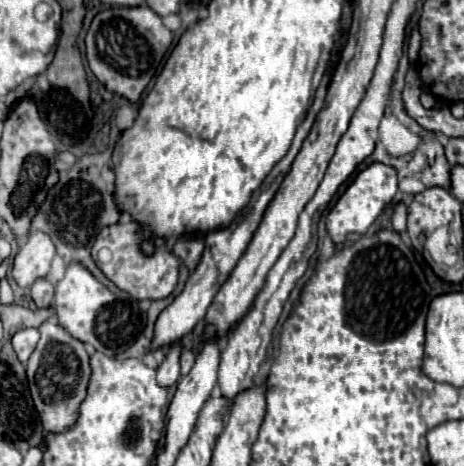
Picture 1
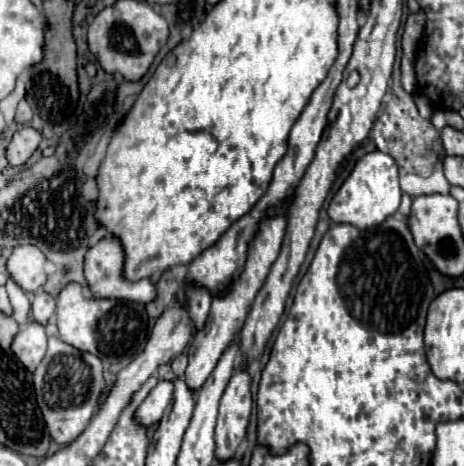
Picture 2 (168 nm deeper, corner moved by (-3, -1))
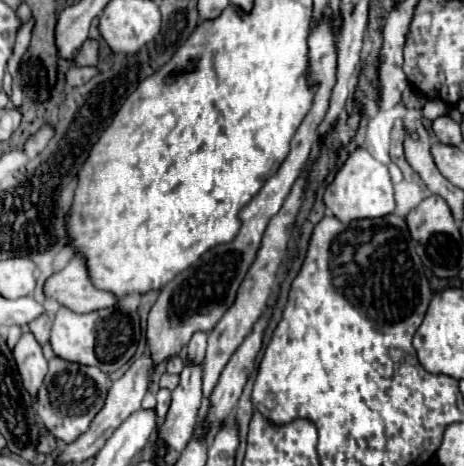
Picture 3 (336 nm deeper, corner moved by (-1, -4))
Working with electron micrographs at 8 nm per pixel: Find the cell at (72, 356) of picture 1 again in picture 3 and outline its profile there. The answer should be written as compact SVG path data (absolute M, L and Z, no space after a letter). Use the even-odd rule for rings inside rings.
M53 356L49 360L49 372L45 376L43 386L39 388L37 398L37 414L45 428L59 440L75 442L103 408L107 398L107 374L95 366L71 364Z

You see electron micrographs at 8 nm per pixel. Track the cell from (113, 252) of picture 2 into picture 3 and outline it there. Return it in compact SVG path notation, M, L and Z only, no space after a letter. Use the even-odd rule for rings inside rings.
M75 256L63 270L51 274L43 286L45 298L57 300L61 306L85 314L117 304L117 298L109 292L97 290L89 276L85 260Z

